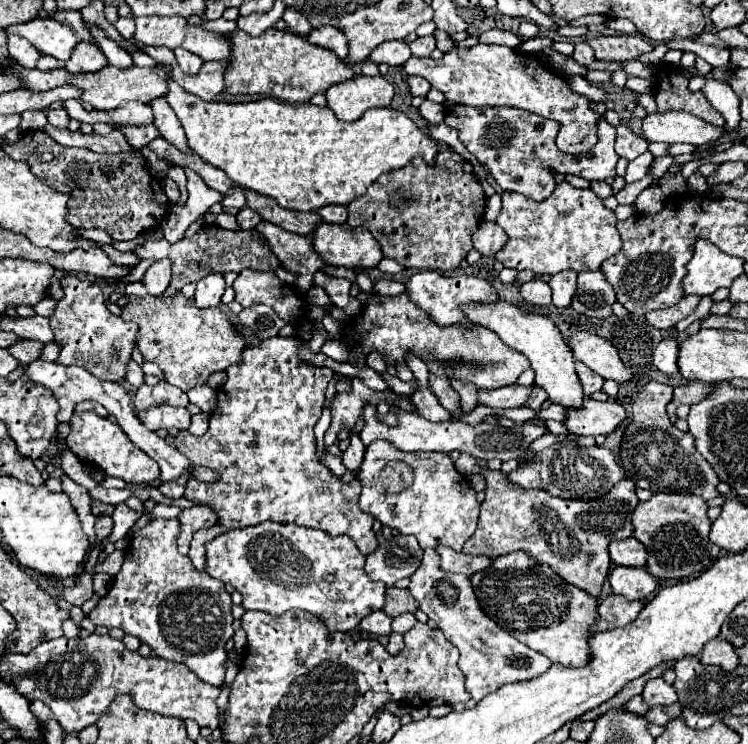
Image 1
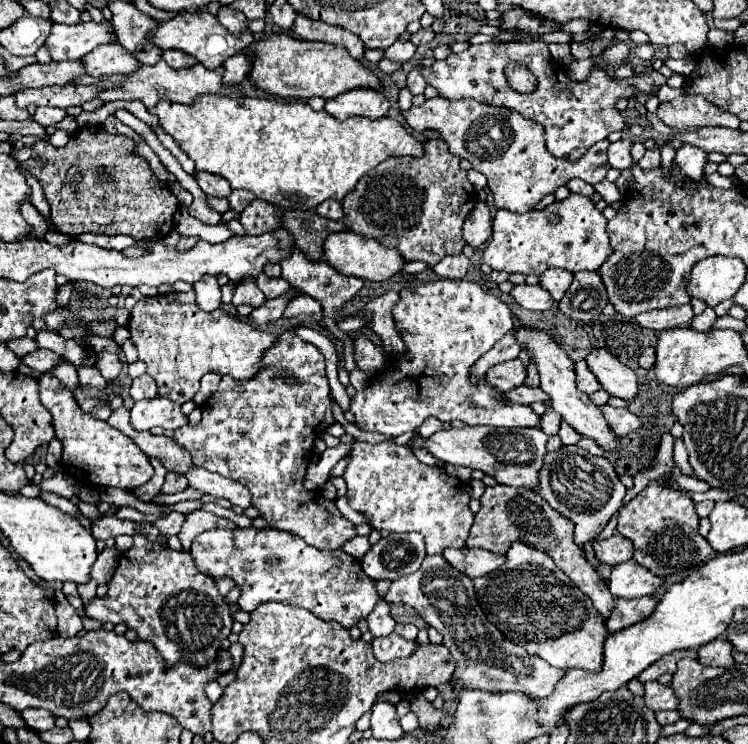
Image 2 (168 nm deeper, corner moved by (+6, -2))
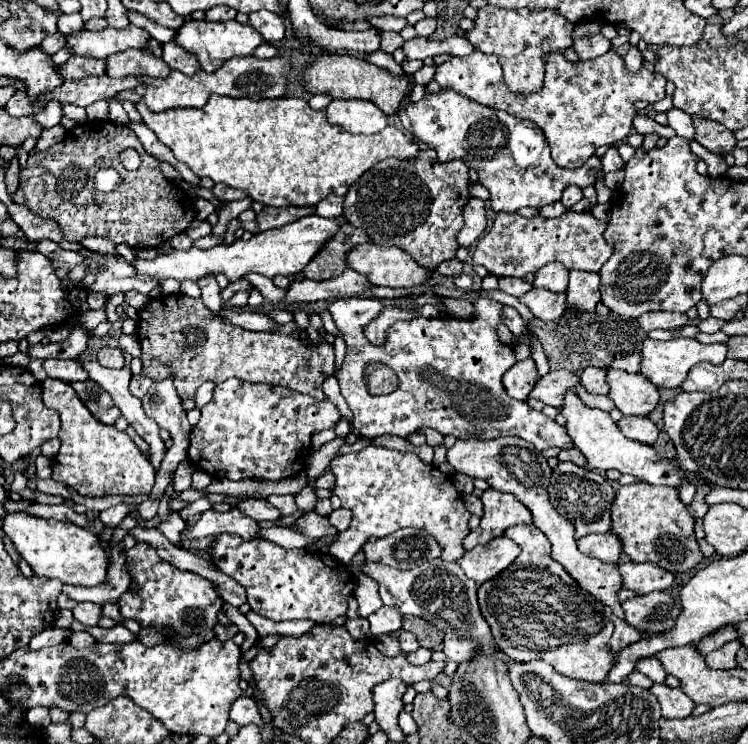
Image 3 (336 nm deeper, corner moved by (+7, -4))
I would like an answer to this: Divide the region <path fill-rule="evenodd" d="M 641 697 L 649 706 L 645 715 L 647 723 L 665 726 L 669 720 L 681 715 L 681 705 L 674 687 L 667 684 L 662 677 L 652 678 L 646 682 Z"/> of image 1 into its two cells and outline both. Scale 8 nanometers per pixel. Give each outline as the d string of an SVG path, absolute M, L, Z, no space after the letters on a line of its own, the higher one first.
M656 677L652 678L652 680L648 680L643 689L641 697L649 708L659 705L669 705L678 701L678 696L674 691L674 687L667 684L662 677Z
M679 701L673 702L669 705L653 706L647 710L645 715L647 723L658 724L658 726L665 726L669 720L681 715L681 705Z

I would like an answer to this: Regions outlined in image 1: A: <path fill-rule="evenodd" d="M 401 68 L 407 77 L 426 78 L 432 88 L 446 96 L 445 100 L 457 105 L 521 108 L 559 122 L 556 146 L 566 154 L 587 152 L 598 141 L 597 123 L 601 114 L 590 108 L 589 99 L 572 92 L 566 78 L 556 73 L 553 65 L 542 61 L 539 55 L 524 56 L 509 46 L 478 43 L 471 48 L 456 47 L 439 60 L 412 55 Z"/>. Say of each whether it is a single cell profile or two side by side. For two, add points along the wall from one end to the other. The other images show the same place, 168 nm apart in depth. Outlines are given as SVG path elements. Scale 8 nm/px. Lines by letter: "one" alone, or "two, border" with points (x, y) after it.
A: one

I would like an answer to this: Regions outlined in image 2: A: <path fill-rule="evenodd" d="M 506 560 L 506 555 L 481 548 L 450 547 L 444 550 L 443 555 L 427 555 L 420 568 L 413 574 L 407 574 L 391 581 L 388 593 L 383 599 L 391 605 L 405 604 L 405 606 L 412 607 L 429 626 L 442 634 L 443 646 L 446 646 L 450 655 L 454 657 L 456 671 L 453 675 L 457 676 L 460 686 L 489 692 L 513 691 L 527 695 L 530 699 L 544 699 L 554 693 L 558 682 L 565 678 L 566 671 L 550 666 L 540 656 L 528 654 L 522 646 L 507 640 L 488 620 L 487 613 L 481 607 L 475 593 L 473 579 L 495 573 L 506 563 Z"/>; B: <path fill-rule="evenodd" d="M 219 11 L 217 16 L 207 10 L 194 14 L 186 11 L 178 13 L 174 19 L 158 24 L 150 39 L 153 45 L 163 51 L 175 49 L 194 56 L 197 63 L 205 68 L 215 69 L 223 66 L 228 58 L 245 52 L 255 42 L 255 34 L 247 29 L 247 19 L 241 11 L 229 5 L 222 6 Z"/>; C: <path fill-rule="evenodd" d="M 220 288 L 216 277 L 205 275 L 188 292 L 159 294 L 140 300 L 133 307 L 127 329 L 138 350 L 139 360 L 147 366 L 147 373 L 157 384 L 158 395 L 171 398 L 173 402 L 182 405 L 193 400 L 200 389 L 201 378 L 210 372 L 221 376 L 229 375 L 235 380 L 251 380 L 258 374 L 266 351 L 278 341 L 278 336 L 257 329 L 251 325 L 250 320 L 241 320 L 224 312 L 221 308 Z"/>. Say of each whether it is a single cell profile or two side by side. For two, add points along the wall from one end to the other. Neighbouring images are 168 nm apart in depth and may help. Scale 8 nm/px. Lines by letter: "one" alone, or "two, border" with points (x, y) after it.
A: two, border (443, 555), (459, 571), (473, 578)
B: two, border (217, 16), (217, 19), (232, 33), (238, 34), (243, 29), (247, 29)
C: two, border (193, 288), (195, 302), (202, 309), (211, 311), (217, 307), (220, 308)

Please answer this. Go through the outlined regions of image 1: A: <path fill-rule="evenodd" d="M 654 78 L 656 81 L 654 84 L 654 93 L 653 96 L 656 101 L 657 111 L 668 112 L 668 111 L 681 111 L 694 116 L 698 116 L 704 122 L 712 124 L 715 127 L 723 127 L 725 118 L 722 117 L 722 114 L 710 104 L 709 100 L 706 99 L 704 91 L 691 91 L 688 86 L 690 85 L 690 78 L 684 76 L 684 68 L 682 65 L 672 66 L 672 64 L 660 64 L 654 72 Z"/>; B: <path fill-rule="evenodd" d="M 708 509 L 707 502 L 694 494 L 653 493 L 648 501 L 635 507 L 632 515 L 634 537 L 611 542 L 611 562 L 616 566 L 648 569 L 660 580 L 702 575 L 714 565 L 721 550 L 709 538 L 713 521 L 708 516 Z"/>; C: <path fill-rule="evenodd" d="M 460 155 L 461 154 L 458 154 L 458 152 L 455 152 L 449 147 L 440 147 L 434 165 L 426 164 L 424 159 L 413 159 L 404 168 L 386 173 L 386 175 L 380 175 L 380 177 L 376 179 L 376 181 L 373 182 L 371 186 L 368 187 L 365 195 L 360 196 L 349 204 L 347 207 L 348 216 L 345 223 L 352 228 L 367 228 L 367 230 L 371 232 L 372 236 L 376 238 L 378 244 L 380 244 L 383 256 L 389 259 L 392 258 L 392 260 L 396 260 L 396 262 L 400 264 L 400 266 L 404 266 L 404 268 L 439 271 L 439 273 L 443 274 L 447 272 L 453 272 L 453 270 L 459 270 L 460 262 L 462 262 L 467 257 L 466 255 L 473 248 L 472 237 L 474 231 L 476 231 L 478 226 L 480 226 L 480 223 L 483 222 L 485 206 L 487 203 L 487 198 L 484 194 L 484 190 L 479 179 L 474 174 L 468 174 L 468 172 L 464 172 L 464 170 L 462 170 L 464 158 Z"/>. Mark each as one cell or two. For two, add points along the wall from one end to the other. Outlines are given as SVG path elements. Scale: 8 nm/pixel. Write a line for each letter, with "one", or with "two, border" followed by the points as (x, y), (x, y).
A: one
B: two, border (633, 537), (645, 548), (647, 556), (645, 567)
C: one

